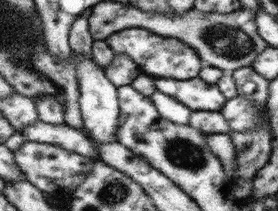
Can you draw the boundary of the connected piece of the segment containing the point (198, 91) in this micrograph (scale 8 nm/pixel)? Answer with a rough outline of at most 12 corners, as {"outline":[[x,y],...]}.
{"outline":[[156,77],[156,89],[192,111],[218,111],[226,104],[216,84],[200,77]]}

